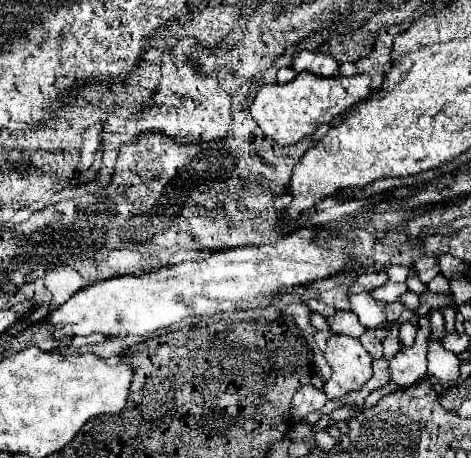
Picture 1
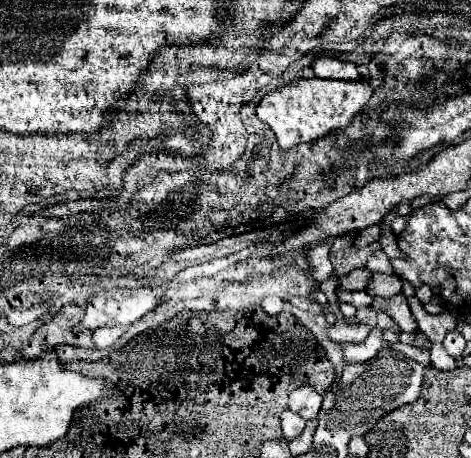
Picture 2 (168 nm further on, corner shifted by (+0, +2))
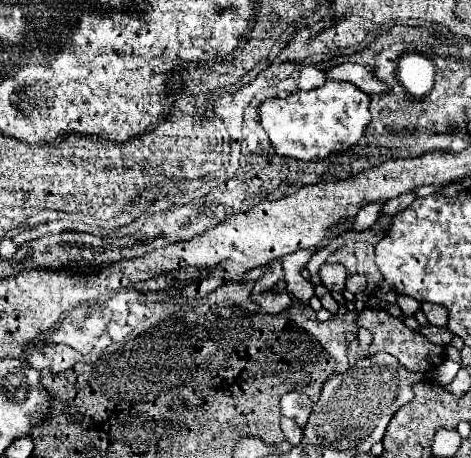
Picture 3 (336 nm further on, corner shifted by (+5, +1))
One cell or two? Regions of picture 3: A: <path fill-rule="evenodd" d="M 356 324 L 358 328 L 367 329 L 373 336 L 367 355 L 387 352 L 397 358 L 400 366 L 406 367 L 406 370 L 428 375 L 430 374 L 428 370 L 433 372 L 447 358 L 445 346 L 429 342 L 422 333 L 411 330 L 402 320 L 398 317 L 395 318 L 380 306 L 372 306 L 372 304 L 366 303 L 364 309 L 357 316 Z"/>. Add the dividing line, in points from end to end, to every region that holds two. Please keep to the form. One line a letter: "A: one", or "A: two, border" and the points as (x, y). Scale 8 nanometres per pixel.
A: one

